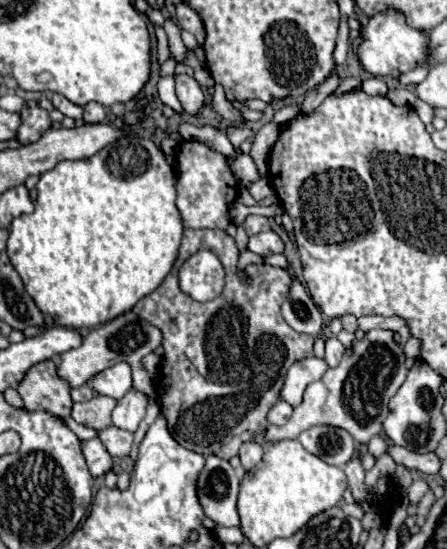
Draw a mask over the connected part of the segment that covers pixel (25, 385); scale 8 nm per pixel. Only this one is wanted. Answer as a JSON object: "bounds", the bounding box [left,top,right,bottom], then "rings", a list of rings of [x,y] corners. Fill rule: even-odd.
{"bounds":[16,359,70,417],"rings":[[[52,359],[32,365],[16,391],[26,411],[46,411],[56,417],[70,415],[70,387],[62,379],[56,379],[56,365]]]}

